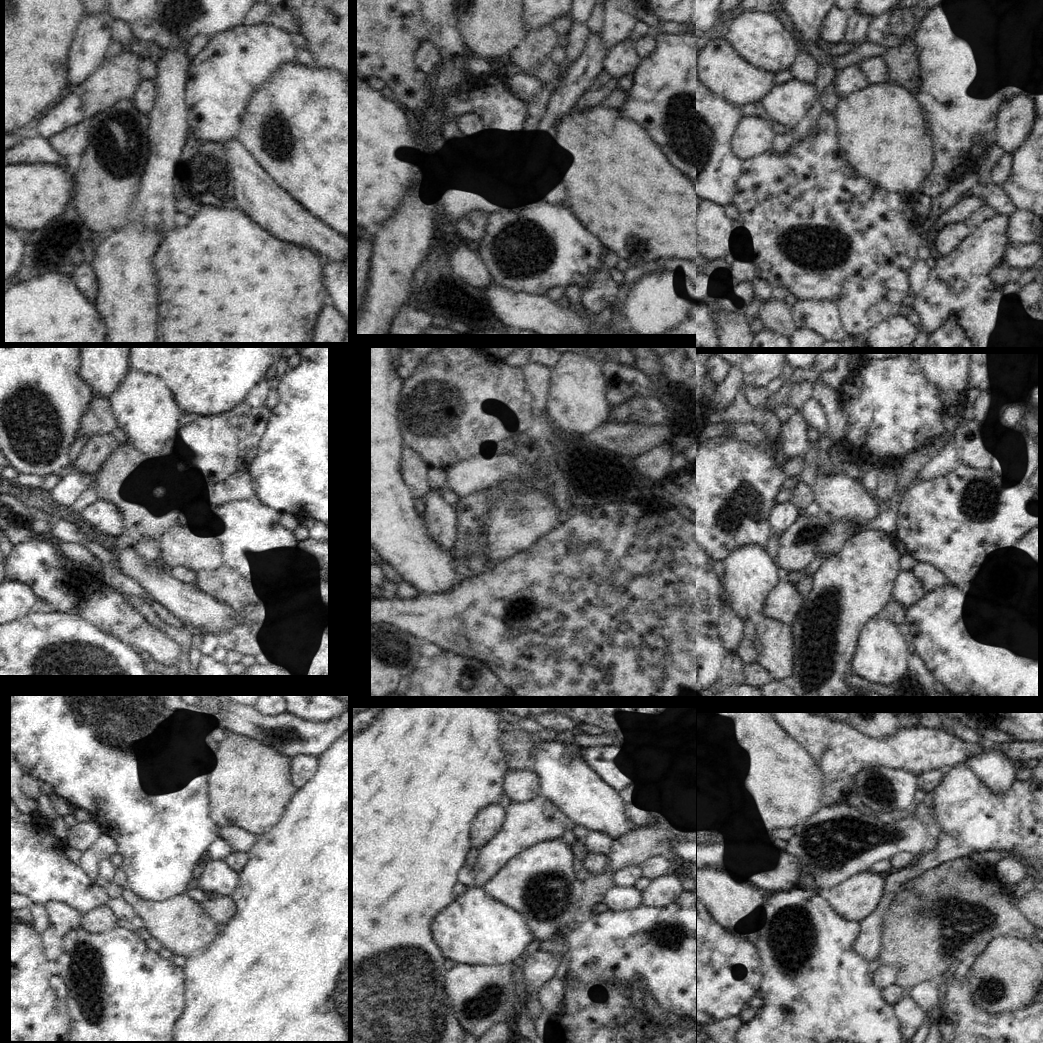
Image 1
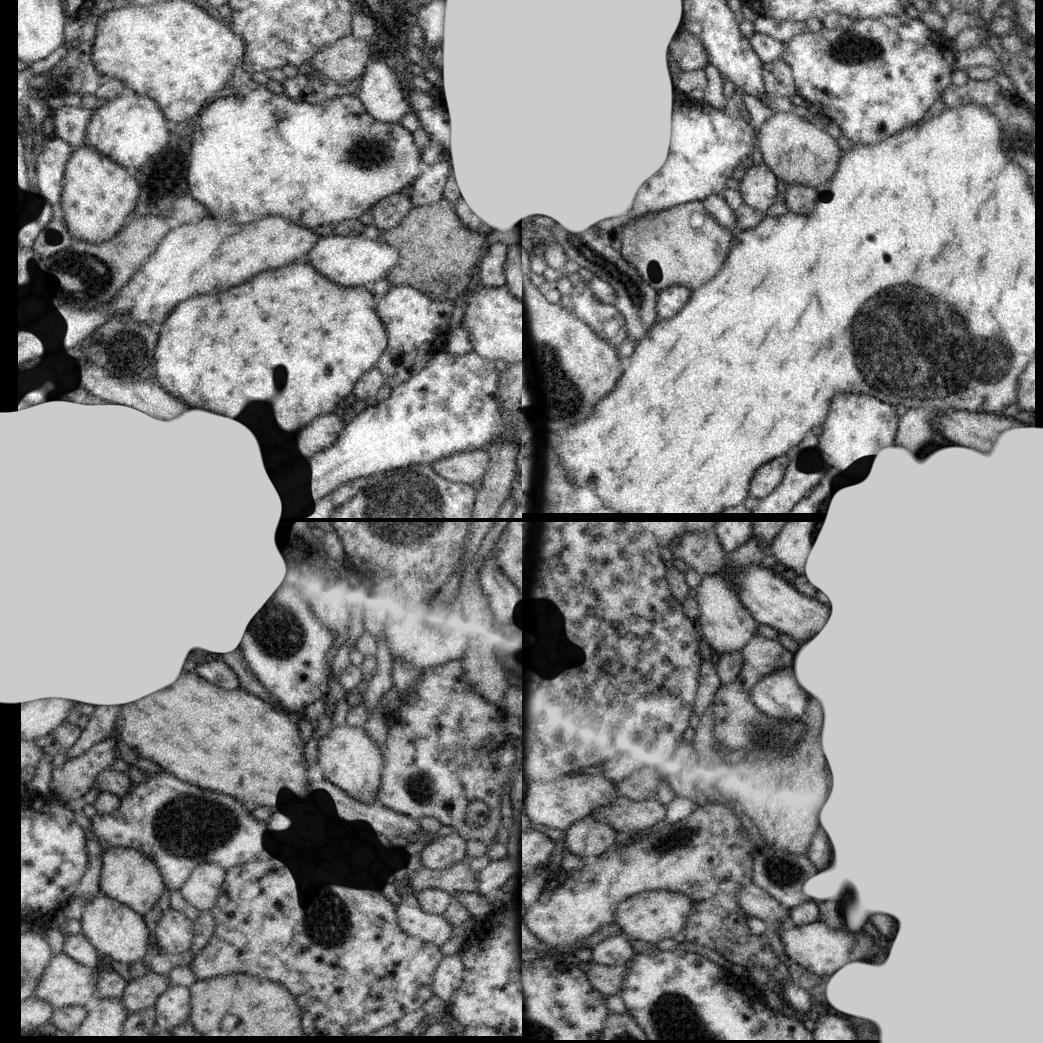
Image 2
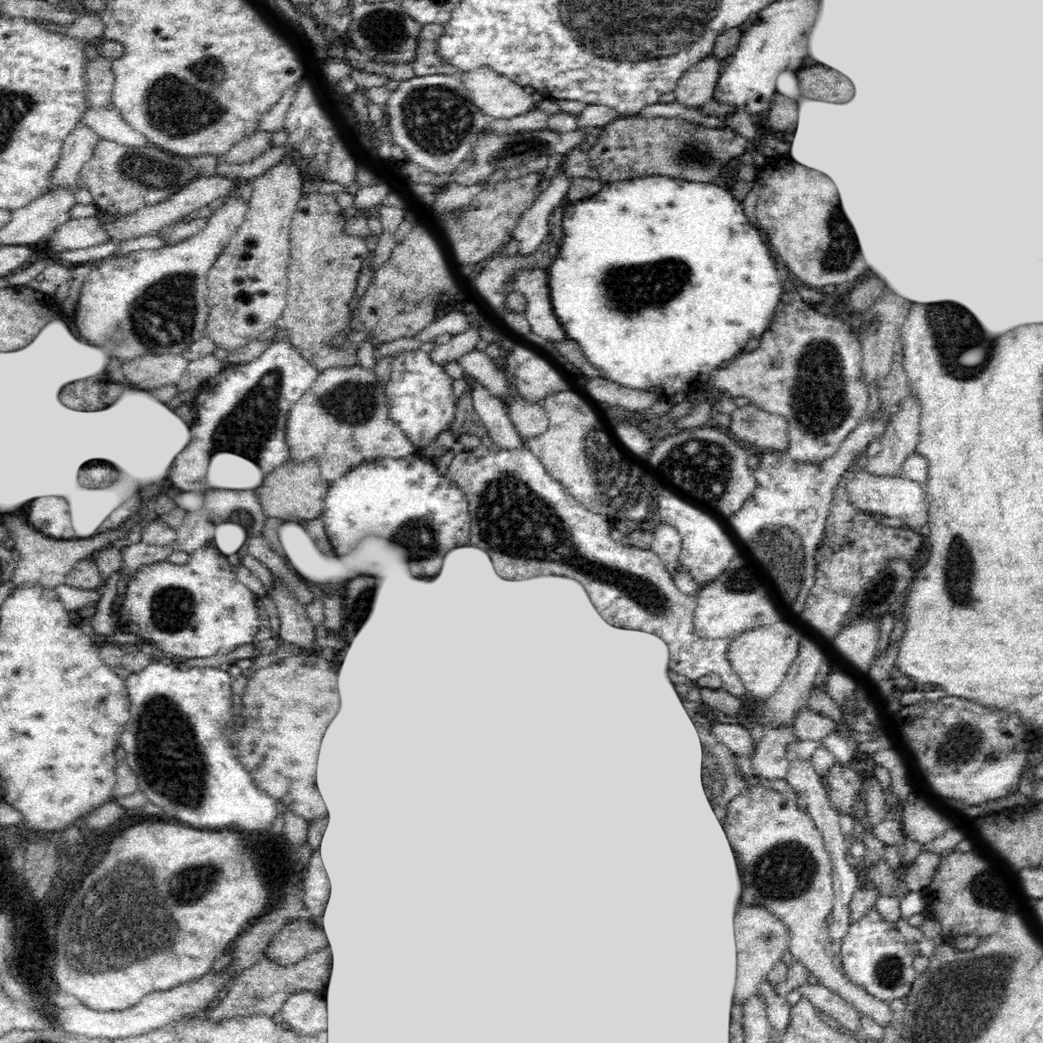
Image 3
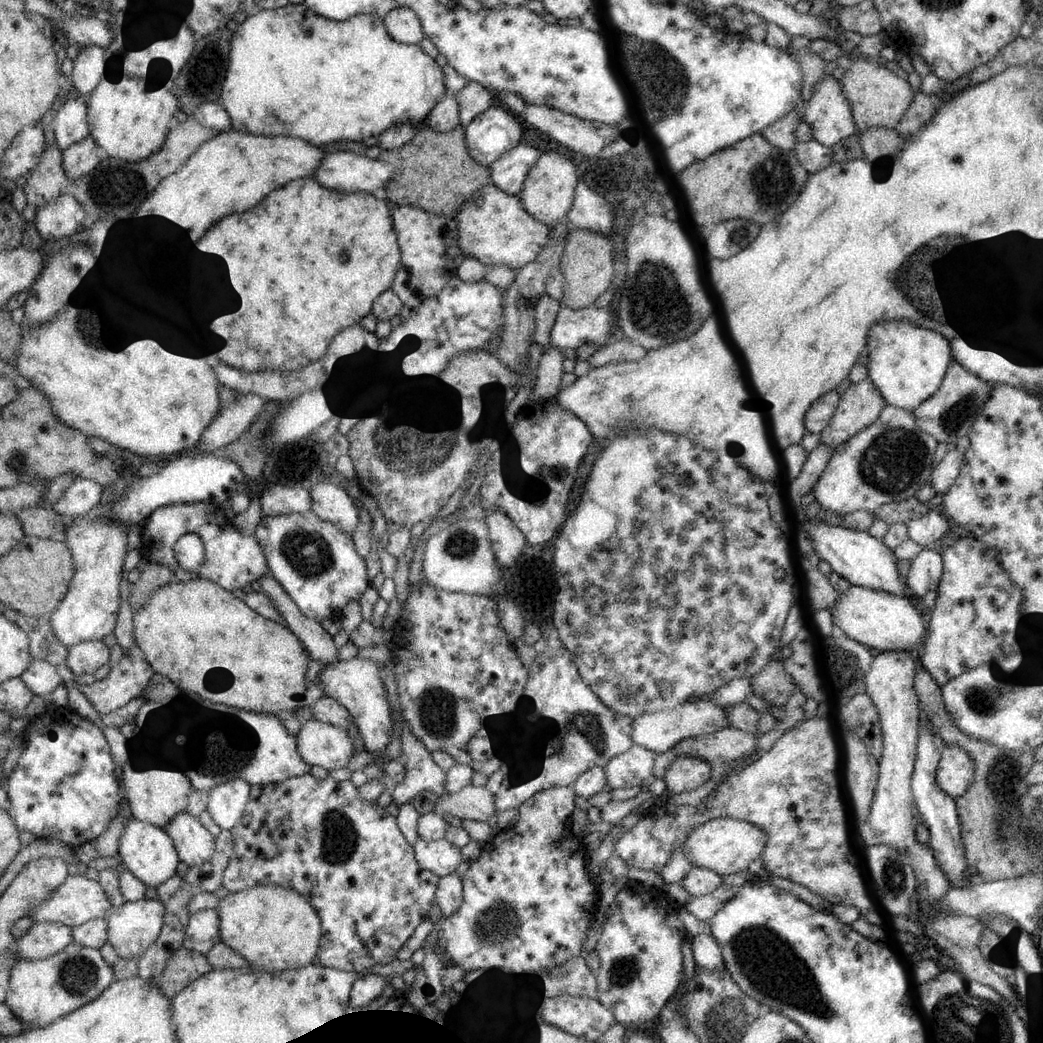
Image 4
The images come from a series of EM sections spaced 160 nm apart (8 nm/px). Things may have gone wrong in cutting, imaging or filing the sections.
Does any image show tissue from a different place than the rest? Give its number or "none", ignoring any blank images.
3

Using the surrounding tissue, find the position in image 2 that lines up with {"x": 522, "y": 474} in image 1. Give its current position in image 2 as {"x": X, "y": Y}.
{"x": 501, "y": 575}

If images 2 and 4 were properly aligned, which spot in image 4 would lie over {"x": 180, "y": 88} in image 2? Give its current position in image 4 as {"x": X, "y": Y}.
{"x": 214, "y": 2}

